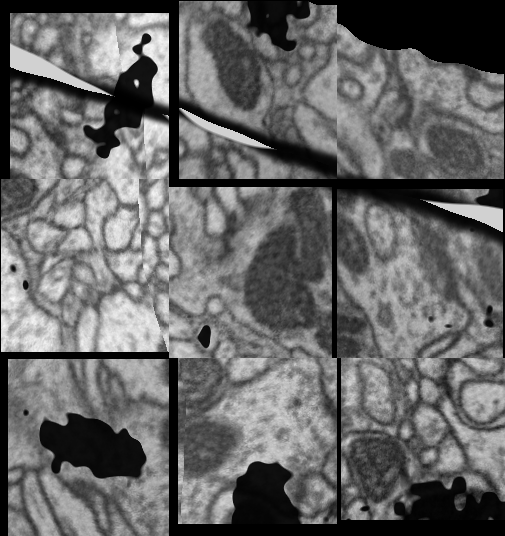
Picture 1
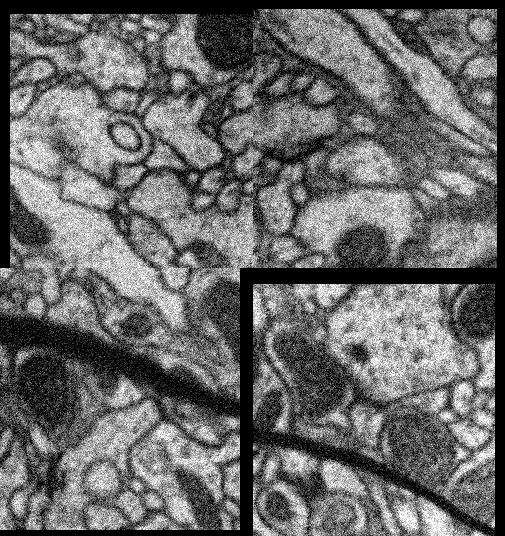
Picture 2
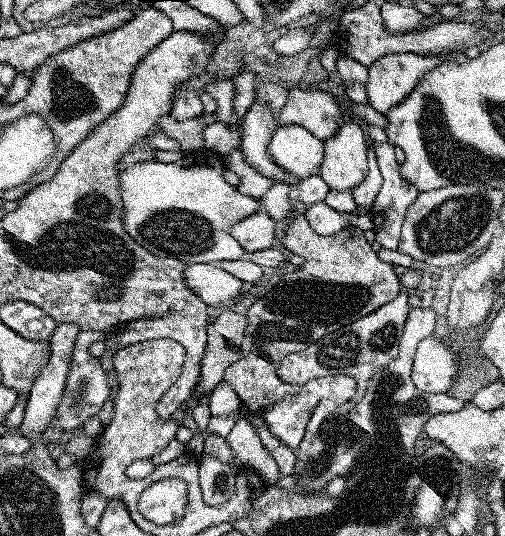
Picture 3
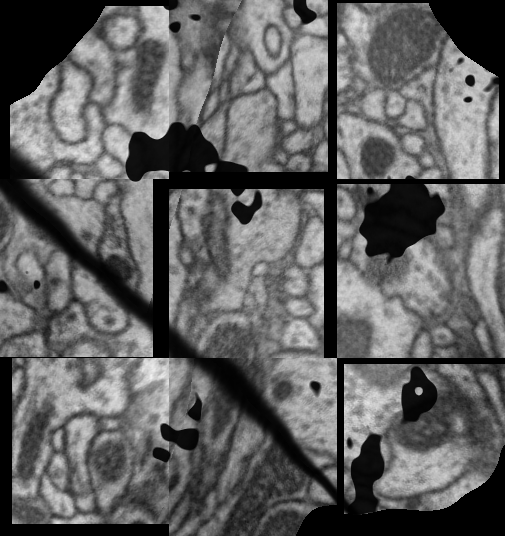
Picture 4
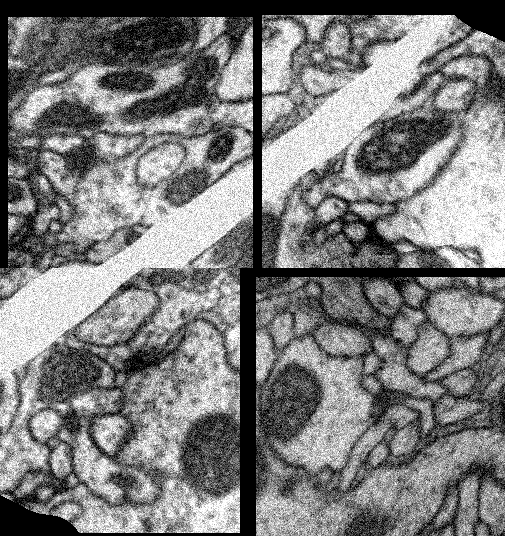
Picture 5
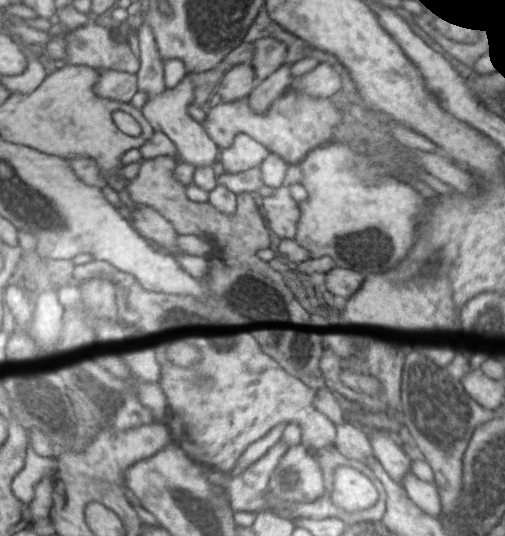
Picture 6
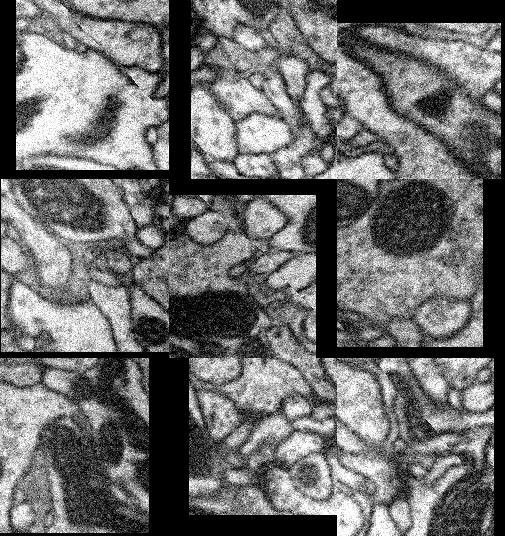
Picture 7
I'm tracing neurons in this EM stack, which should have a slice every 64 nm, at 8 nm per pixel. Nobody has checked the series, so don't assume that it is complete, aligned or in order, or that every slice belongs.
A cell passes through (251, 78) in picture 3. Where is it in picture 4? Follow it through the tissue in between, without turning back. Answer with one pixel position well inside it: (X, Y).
(413, 118)

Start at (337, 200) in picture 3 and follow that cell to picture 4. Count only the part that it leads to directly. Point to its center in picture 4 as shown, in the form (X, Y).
(298, 142)

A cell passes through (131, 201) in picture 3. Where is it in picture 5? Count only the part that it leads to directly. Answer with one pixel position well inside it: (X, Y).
(314, 411)

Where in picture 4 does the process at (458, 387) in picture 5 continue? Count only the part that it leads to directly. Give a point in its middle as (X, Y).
(372, 105)

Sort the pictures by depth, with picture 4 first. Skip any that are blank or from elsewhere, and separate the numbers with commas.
4, 2, 6, 1, 5, 7, 3

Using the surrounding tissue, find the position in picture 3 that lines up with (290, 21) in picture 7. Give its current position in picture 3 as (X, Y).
(242, 23)

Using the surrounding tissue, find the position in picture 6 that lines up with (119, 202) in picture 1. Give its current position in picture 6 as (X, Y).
(216, 147)

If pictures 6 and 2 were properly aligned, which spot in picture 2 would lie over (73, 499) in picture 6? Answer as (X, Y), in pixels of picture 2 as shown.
(71, 506)

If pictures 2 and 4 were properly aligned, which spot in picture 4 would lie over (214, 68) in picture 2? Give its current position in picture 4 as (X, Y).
(369, 65)

